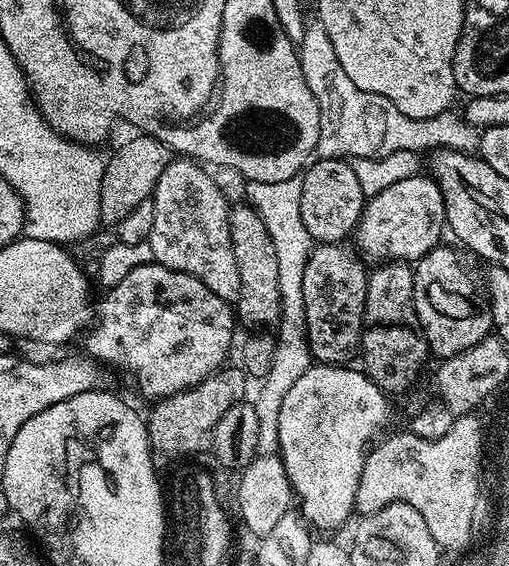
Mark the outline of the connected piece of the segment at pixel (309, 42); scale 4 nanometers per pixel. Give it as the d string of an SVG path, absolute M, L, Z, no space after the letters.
M309 16L304 21L304 36L297 51L304 79L319 104L320 138L316 153L320 157L382 159L394 152L407 150L418 153L421 150L448 149L474 154L480 149L480 129L470 125L458 113L455 115L454 111L448 110L435 118L412 119L403 115L387 97L356 87L338 63L321 18Z

